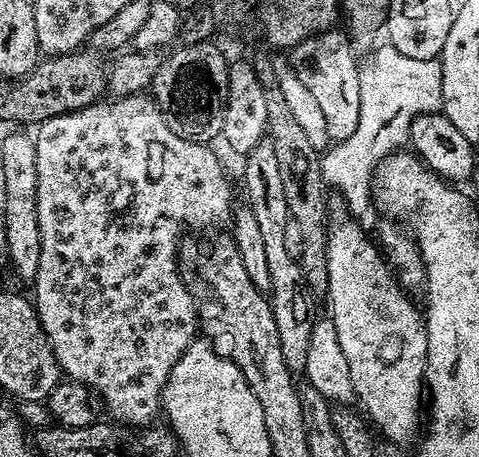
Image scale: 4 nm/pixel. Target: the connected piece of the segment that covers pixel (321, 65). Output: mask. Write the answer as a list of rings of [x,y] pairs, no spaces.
[[[328,30],[309,36],[290,49],[289,59],[297,78],[317,98],[317,103],[325,113],[325,128],[332,141],[349,138],[357,130],[357,118],[361,118],[361,90],[359,89],[360,65],[355,64],[352,41],[346,31]]]

